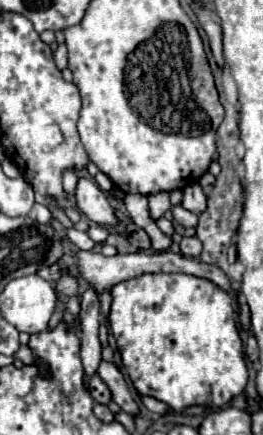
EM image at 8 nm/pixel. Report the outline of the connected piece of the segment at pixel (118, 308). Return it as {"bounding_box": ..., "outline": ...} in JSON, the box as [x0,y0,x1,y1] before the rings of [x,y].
{"bounding_box":[109,274,247,412],"outline":[[[147,274],[147,276],[141,276],[137,280],[127,280],[127,282],[115,284],[111,288],[111,294],[113,294],[113,304],[111,304],[111,314],[109,314],[109,328],[111,328],[111,334],[115,336],[117,350],[119,350],[121,360],[123,360],[123,368],[125,368],[127,376],[131,378],[131,384],[135,386],[135,390],[141,396],[153,396],[153,398],[169,404],[173,408],[173,412],[185,412],[187,408],[201,406],[201,404],[213,404],[219,408],[245,390],[247,366],[243,360],[243,346],[241,346],[241,338],[239,338],[237,324],[233,318],[231,296],[227,292],[223,292],[221,288],[215,288],[215,284],[211,284],[209,280],[189,276],[189,274]]]}

